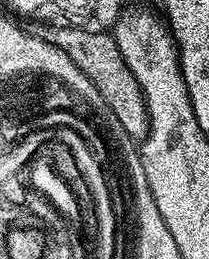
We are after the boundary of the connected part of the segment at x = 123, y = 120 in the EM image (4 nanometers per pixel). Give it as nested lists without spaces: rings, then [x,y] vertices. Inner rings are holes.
[[[40,22],[35,25],[35,35],[40,36],[46,42],[58,46],[58,50],[66,50],[70,54],[70,59],[94,82],[94,87],[98,89],[98,94],[102,94],[102,102],[118,118],[118,126],[123,135],[128,136],[133,142],[143,141],[148,135],[148,111],[142,90],[138,86],[138,80],[134,74],[130,74],[130,66],[122,58],[122,54],[116,45],[115,35],[109,34],[104,30],[95,30],[91,32],[88,26],[67,27],[53,26],[48,22]]]

